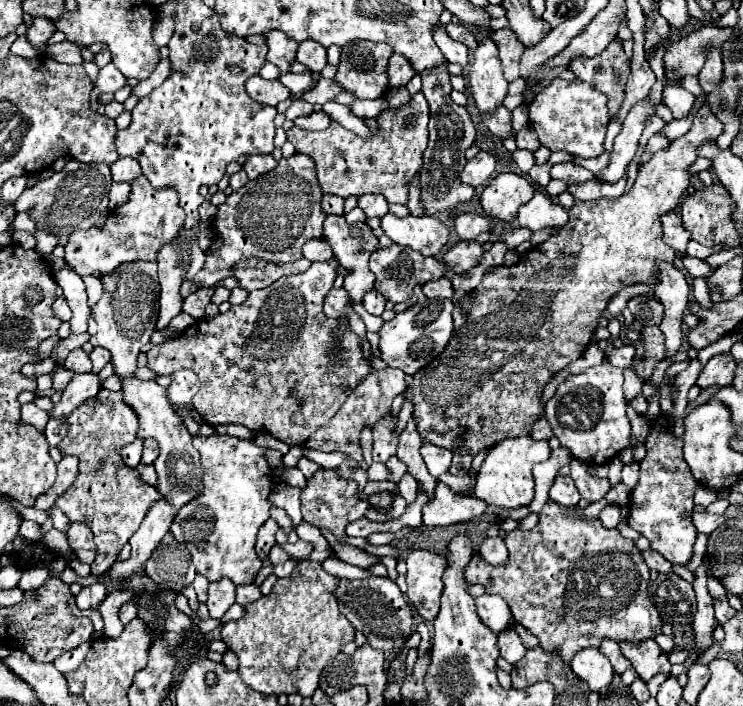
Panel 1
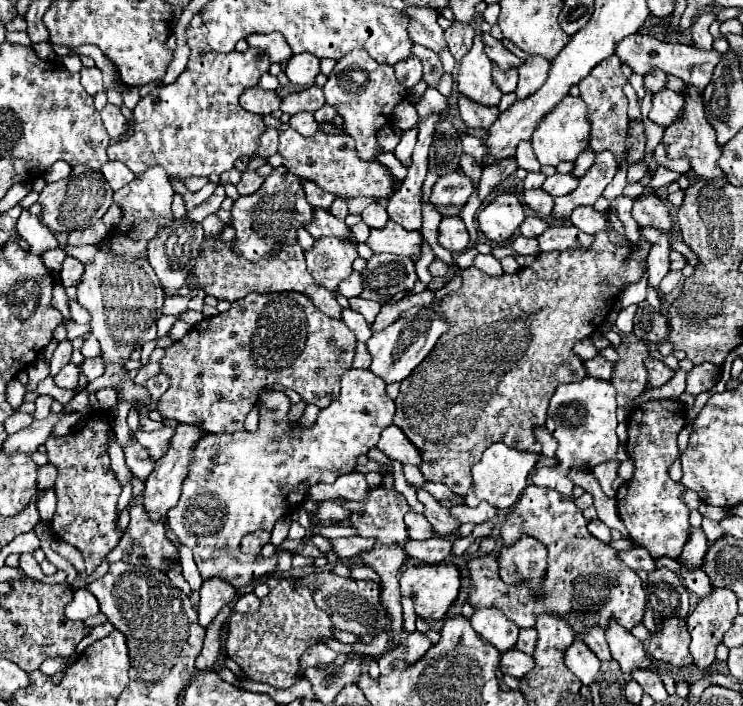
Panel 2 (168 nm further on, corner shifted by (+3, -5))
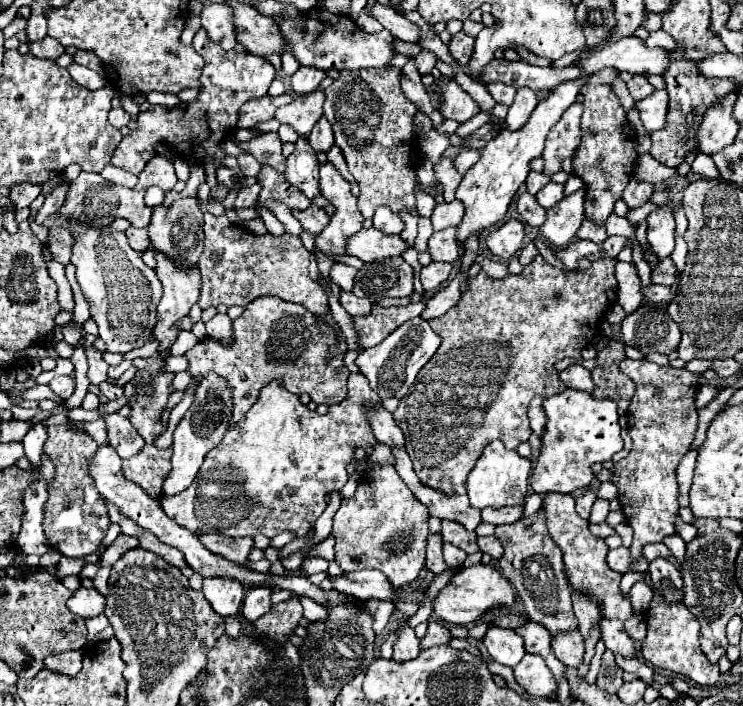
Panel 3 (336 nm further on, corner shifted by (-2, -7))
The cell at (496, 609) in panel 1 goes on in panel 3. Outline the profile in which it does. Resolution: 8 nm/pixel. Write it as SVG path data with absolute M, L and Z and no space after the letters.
M490 627L482 641L484 641L492 661L506 665L506 667L518 665L518 661L526 655L524 645L522 645L522 637L514 629Z

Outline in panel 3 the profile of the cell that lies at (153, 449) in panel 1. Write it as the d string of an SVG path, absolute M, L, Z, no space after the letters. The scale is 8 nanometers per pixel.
M110 413L110 415L104 417L106 431L108 431L108 437L110 437L110 445L116 449L116 453L122 459L128 459L128 457L136 455L142 449L144 441L142 441L142 437L138 437L138 433L136 433L136 429L132 425L116 429L116 417L120 417L120 415Z

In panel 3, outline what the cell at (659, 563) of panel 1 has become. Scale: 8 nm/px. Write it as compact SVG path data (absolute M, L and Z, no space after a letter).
M618 547L618 549L612 549L606 557L608 561L608 567L612 571L618 571L618 573L626 573L628 571L628 565L630 565L630 551L626 547Z

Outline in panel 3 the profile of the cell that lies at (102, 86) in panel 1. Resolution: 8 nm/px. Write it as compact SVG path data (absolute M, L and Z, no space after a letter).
M78 63L68 65L68 73L70 73L70 77L72 77L78 85L82 85L82 87L86 87L86 89L100 89L100 87L106 87L106 85L108 85L108 81L106 81L104 75L92 71L92 69L88 69L88 67L82 67L82 65L78 65Z

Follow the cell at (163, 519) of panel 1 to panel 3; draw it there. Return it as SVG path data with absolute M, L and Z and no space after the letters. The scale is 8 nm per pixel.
M208 373L194 395L192 407L186 411L186 415L180 419L176 431L174 431L174 455L172 455L172 473L166 477L162 489L164 495L176 495L184 491L200 471L200 465L204 461L204 455L214 449L230 423L230 413L232 413L232 397L230 397L230 387L226 385L224 377L218 377L216 373Z

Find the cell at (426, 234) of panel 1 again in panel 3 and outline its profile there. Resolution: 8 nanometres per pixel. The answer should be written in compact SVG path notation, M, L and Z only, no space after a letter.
M374 227L360 229L350 241L346 241L346 255L358 257L364 263L402 255L404 249L408 249L408 245L398 235L384 235Z

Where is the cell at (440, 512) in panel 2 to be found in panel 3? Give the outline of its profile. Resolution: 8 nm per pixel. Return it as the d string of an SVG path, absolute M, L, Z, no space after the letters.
M442 521L442 541L460 547L460 549L466 551L468 555L478 551L476 535L470 533L470 531L466 531L464 525L454 523L454 521Z

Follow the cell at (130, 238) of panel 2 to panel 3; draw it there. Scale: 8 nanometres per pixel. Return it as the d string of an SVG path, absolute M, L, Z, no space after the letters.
M156 155L154 159L150 159L146 163L146 167L142 169L142 173L138 175L138 185L136 189L148 187L148 185L156 185L160 189L164 189L166 193L172 191L172 187L176 185L176 173L174 173L174 161L164 157L164 155Z

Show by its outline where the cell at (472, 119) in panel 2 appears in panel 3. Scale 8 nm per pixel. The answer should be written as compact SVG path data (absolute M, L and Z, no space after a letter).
M448 81L440 89L438 111L444 119L454 119L458 123L464 123L472 119L476 113L480 113L480 107L456 81Z

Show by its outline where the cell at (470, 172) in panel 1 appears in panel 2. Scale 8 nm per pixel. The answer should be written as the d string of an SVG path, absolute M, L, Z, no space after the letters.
M449 173L449 175L437 179L437 183L433 187L431 203L465 205L473 193L475 193L475 185L473 185L471 177L467 177L465 173Z

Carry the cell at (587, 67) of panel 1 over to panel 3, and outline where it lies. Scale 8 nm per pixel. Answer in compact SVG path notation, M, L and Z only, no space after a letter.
M602 69L590 75L580 91L584 95L584 115L580 125L582 139L572 159L572 173L584 181L584 215L596 225L604 225L606 219L614 213L614 203L622 197L622 191L632 177L638 157L634 151L634 137L626 113L612 91L612 79L616 75L618 71L614 69Z

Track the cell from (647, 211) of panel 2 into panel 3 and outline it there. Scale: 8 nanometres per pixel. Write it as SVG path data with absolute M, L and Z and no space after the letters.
M632 177L630 185L626 185L626 189L622 193L622 199L626 201L626 205L630 209L634 209L634 207L640 207L640 205L648 203L648 195L652 195L652 191L654 191L652 183L648 183L648 181L636 181Z

